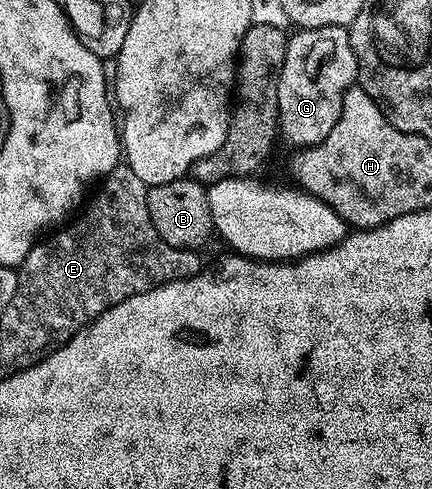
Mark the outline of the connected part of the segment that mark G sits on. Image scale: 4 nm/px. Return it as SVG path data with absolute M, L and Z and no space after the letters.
M306 27L293 32L288 40L286 57L278 81L278 131L286 142L293 143L296 149L303 149L322 142L326 133L334 129L338 117L342 117L342 99L357 82L360 66L348 36L348 27Z

